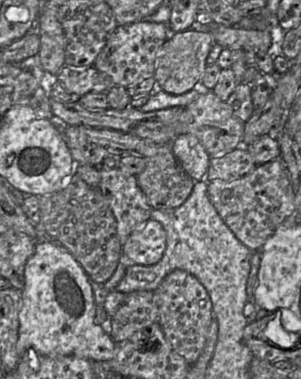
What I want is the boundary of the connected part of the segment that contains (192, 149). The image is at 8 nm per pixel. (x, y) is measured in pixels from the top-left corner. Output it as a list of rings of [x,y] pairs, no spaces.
[[[181,134],[171,143],[171,150],[194,181],[205,179],[209,170],[210,155],[192,134]]]

